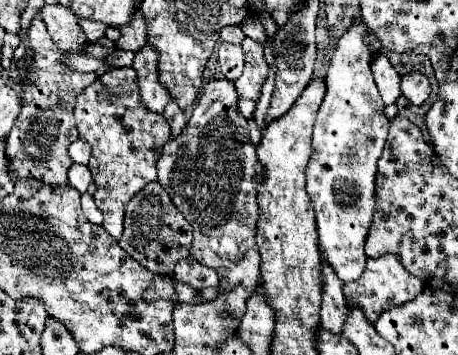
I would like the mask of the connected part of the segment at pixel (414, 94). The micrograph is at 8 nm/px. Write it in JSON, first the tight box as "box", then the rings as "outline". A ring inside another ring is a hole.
{"box":[402,73,430,105],"outline":[[[408,73],[402,77],[402,95],[406,95],[412,105],[422,105],[430,97],[430,83],[422,73]]]}

